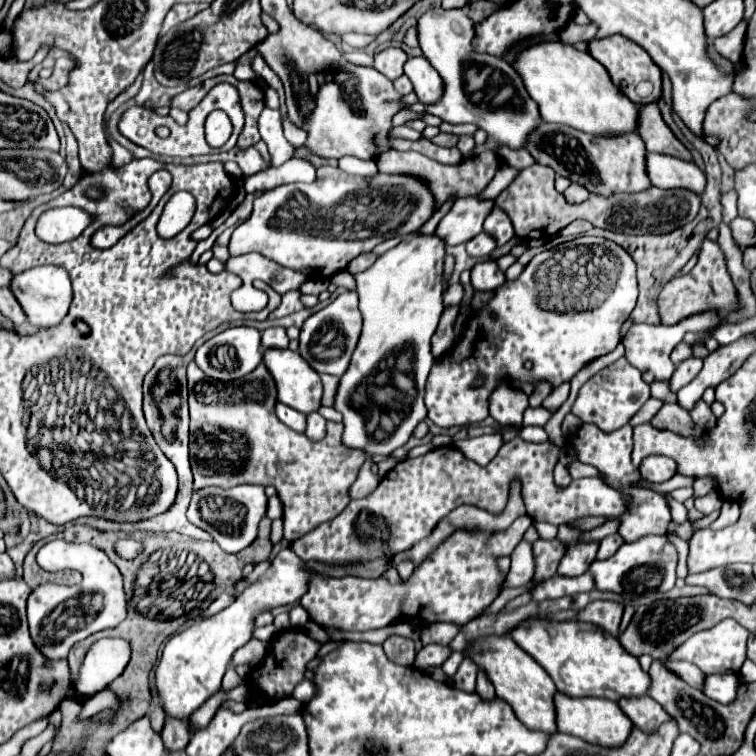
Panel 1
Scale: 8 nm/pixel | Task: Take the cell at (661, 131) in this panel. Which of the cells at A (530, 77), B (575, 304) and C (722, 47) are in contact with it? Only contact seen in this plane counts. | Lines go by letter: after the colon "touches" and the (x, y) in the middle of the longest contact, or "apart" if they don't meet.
A: touches (638, 117)
B: apart
C: apart

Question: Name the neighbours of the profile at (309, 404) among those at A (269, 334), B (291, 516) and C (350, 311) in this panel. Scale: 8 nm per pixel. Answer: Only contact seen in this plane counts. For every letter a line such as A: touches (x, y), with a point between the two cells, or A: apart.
A: touches (276, 348)
B: touches (272, 378)
C: touches (307, 362)

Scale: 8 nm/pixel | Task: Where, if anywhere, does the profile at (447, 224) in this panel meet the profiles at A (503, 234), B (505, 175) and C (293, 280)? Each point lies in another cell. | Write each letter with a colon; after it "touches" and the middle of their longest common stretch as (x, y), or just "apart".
A: touches (486, 217)
B: touches (485, 198)
C: apart

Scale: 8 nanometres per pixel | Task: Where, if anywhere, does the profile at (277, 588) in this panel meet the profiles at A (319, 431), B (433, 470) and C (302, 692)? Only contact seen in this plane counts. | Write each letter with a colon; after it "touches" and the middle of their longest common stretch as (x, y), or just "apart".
A: apart
B: touches (334, 564)
C: apart

